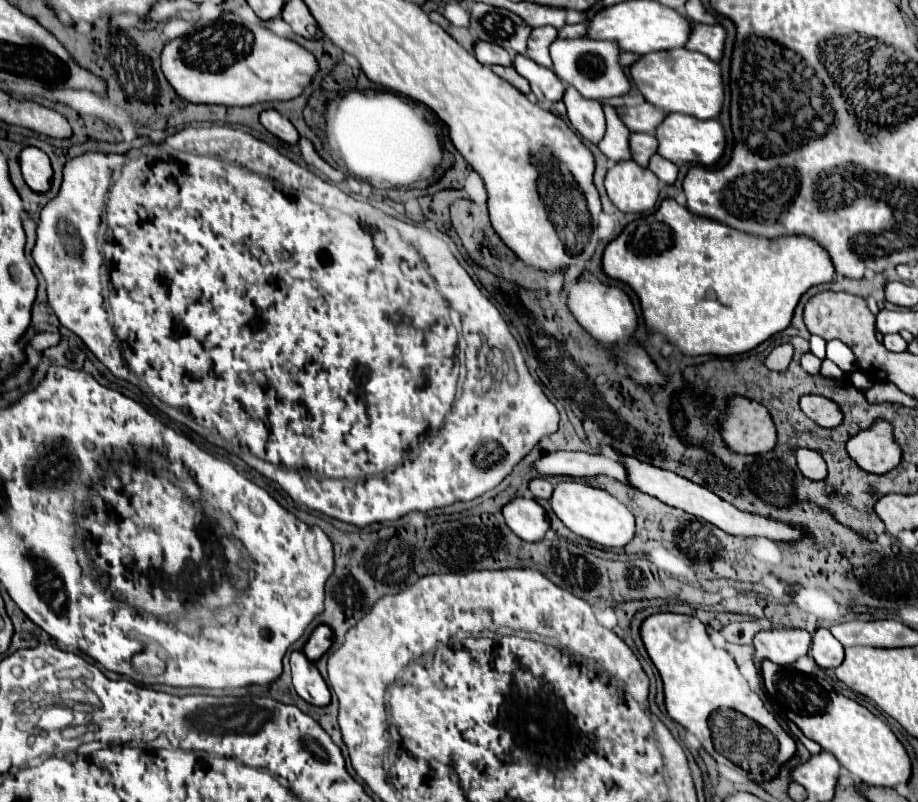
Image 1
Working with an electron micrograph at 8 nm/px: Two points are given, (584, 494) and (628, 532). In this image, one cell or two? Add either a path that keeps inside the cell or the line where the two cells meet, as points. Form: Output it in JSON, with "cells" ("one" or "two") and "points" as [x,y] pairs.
{"cells":"one","points":[[609,510]]}

